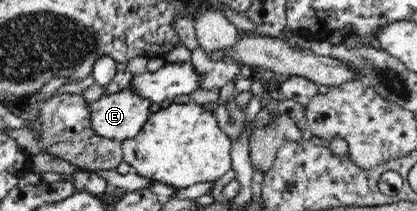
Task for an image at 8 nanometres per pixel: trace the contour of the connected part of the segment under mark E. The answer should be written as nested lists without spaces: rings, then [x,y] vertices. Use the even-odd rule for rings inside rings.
[[[131,89],[117,92],[117,94],[109,94],[109,96],[105,95],[89,106],[91,127],[95,134],[104,139],[121,142],[132,139],[141,132],[143,125],[148,121],[147,118],[150,118],[150,106],[149,100],[136,96],[134,90]]]

